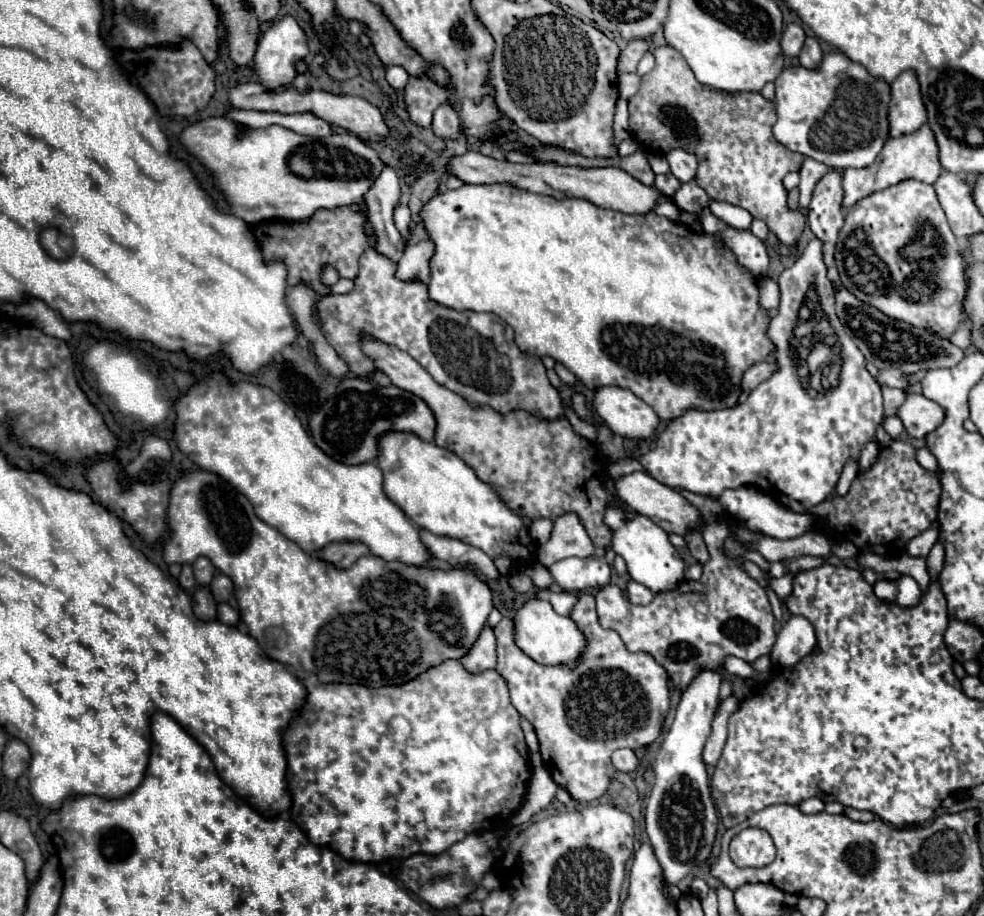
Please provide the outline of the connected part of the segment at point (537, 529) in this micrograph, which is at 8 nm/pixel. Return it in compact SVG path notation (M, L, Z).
M543 518L543 520L535 520L535 522L529 526L529 530L531 530L531 536L533 536L539 544L543 544L543 542L547 542L547 540L551 538L551 526L553 526L553 522L551 522L549 518Z

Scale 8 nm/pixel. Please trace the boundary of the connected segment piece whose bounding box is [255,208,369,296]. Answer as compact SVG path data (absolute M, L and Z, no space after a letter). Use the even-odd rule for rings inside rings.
M347 208L337 210L319 210L309 222L291 222L283 226L275 226L275 222L263 222L255 226L255 234L261 246L261 252L265 260L279 258L287 264L289 286L295 286L299 282L311 284L321 296L329 294L329 286L323 286L319 280L319 272L323 264L331 264L343 278L353 280L359 270L359 256L369 248L369 240L363 230L365 216L355 214Z

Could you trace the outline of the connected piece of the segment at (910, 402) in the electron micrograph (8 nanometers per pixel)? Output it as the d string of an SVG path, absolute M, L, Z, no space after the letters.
M909 392L905 404L899 408L899 418L913 438L925 438L931 430L943 424L945 410L923 394Z

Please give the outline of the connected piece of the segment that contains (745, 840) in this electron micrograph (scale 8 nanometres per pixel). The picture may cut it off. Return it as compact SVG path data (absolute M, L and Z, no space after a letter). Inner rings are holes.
M759 828L741 830L731 840L731 860L739 868L759 868L775 860L775 846L771 836Z

